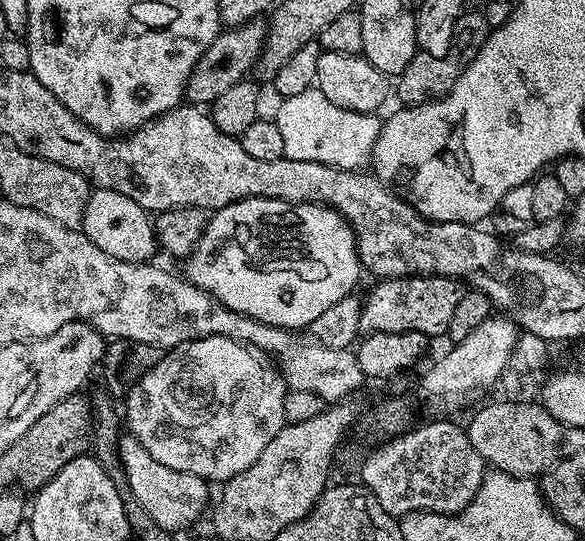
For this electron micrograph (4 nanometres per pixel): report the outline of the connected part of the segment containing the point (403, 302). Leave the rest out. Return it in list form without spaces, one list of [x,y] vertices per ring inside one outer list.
[[[406,275],[400,279],[379,279],[376,287],[362,300],[360,332],[421,333],[428,337],[446,336],[449,321],[461,302],[465,287],[458,279],[440,275]]]

